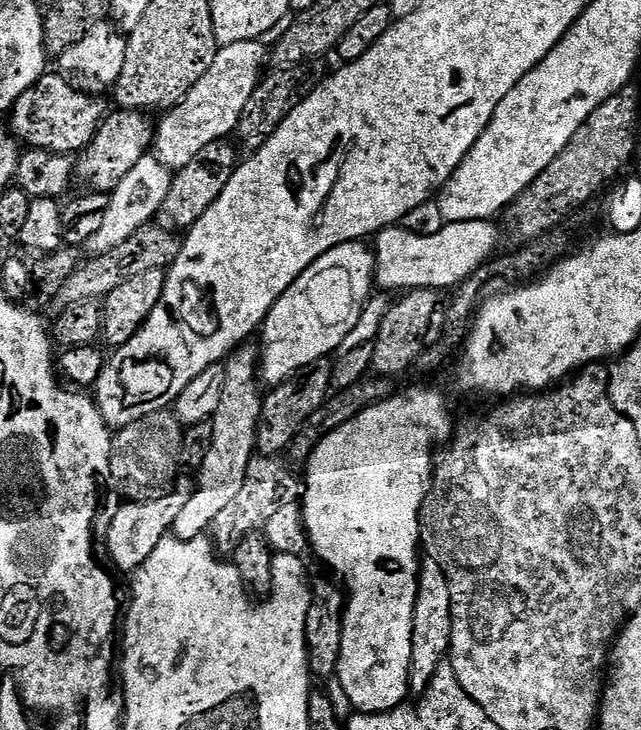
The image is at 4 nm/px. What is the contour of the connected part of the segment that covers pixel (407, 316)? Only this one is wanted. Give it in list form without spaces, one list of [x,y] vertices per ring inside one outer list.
[[[413,288],[405,291],[401,300],[393,299],[389,303],[385,317],[378,326],[377,336],[370,343],[372,350],[371,371],[380,378],[397,378],[408,367],[415,365],[420,353],[426,347],[424,335],[436,316],[436,307],[440,304],[441,293],[431,288]]]

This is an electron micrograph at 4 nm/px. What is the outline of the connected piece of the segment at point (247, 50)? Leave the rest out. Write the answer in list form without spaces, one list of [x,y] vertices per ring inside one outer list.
[[[247,40],[221,45],[217,49],[209,70],[155,127],[152,154],[161,165],[175,172],[206,146],[235,133],[246,103],[262,79],[260,70],[268,60],[268,48],[263,44],[260,40]]]

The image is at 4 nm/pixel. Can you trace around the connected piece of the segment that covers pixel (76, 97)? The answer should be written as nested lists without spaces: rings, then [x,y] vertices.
[[[57,75],[41,76],[38,83],[30,86],[30,90],[22,94],[22,98],[18,98],[18,102],[10,109],[10,132],[21,145],[29,149],[79,154],[91,143],[92,136],[106,116],[106,109],[96,101],[98,99],[95,95],[81,91],[67,75]]]

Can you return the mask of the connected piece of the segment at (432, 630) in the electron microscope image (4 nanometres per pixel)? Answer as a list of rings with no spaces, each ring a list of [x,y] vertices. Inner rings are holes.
[[[424,562],[419,565],[416,581],[416,601],[412,611],[412,641],[410,642],[410,670],[408,687],[419,694],[428,688],[434,670],[445,663],[452,646],[452,603],[450,588],[442,570],[436,564]]]

